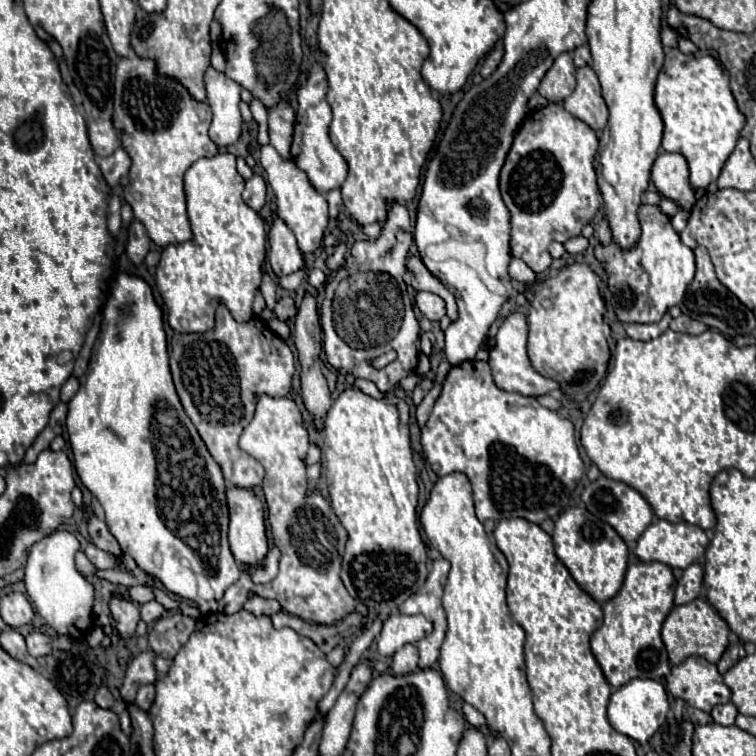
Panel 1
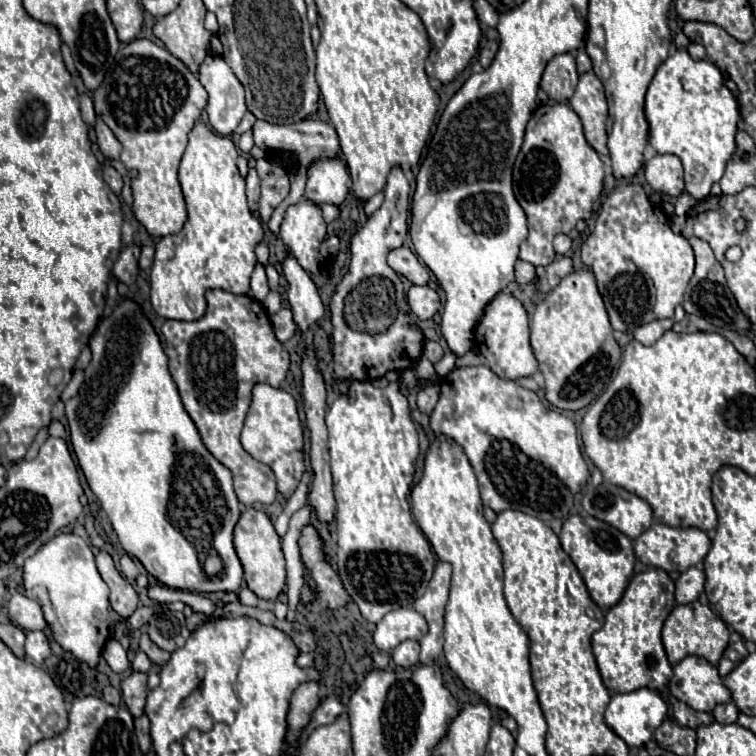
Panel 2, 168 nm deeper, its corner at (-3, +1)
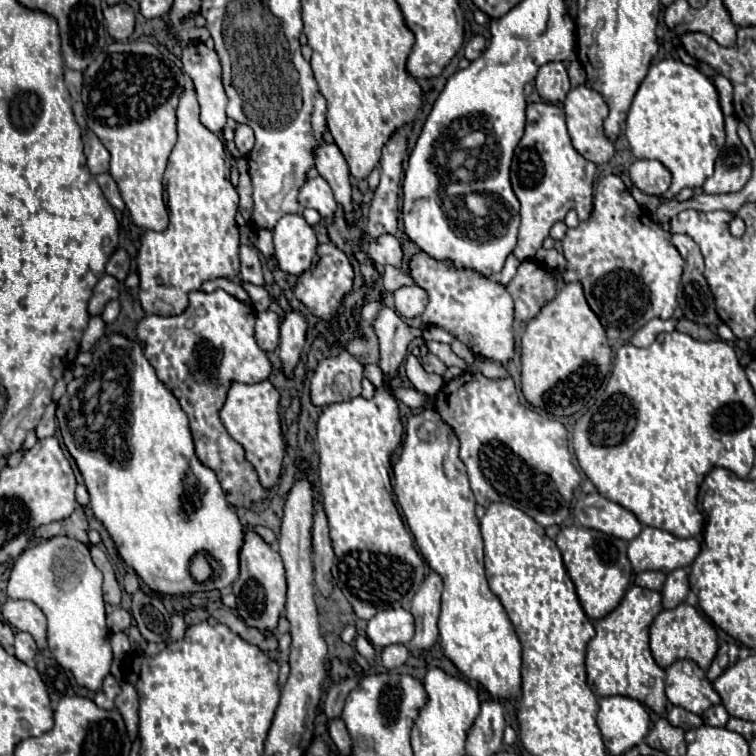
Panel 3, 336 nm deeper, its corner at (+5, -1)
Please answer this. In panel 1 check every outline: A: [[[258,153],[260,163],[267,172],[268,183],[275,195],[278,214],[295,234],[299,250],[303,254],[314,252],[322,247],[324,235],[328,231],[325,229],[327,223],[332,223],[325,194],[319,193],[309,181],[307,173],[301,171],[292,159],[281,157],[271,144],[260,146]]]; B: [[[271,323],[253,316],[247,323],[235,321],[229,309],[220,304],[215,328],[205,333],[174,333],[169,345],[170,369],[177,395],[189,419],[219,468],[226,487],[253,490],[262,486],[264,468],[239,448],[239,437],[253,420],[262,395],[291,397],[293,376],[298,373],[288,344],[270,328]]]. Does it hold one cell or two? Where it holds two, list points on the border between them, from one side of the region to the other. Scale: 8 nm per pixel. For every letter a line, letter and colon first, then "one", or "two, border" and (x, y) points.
A: one
B: one

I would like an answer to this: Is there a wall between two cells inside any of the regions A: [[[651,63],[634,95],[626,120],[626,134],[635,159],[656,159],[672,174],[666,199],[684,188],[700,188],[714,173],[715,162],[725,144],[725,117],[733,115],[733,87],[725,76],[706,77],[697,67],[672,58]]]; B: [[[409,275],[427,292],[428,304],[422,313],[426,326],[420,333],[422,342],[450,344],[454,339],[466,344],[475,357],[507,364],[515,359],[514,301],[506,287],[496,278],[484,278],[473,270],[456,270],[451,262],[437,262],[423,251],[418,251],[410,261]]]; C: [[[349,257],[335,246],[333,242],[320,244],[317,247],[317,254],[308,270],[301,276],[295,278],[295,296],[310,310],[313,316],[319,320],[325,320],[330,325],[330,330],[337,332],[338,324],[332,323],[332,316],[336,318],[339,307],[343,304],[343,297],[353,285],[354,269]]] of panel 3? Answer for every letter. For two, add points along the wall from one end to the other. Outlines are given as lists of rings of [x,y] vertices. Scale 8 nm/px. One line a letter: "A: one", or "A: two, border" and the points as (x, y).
A: two, border (713, 79), (713, 84), (719, 98), (719, 106), (725, 116)
B: two, border (426, 326), (438, 325), (446, 329), (455, 338)
C: one

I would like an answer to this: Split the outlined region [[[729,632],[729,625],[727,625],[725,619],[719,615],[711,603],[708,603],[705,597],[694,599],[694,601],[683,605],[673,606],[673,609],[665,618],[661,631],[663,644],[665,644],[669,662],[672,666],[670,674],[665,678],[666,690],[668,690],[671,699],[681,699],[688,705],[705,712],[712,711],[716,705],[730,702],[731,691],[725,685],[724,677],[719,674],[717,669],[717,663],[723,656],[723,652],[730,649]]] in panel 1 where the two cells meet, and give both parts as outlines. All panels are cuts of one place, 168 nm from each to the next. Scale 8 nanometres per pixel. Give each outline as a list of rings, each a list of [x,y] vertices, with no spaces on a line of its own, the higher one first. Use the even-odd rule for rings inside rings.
[[[700,597],[690,603],[673,606],[662,625],[661,637],[671,666],[680,665],[691,656],[704,657],[707,661],[717,664],[723,652],[730,649],[729,632],[725,619],[705,597]]]
[[[699,656],[688,657],[680,665],[672,666],[665,686],[671,699],[681,699],[705,712],[712,711],[716,705],[729,703],[732,696],[717,664]]]

